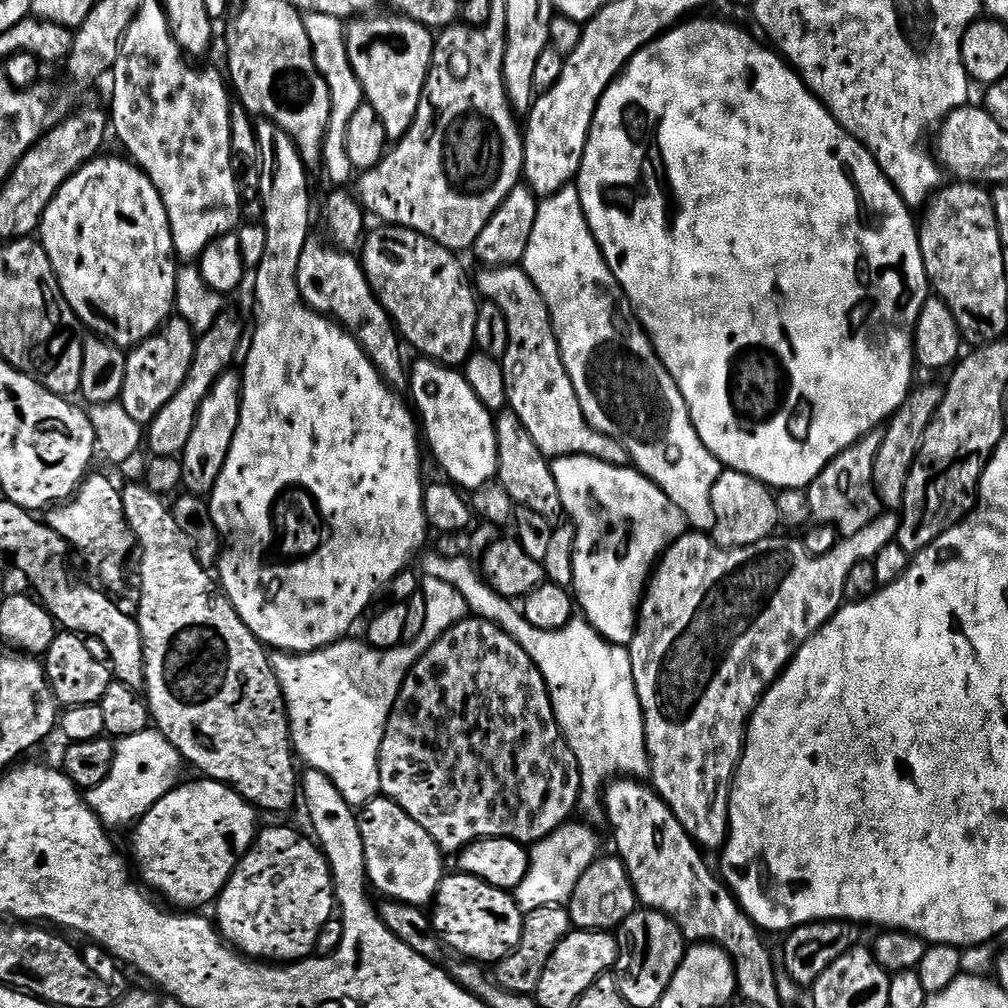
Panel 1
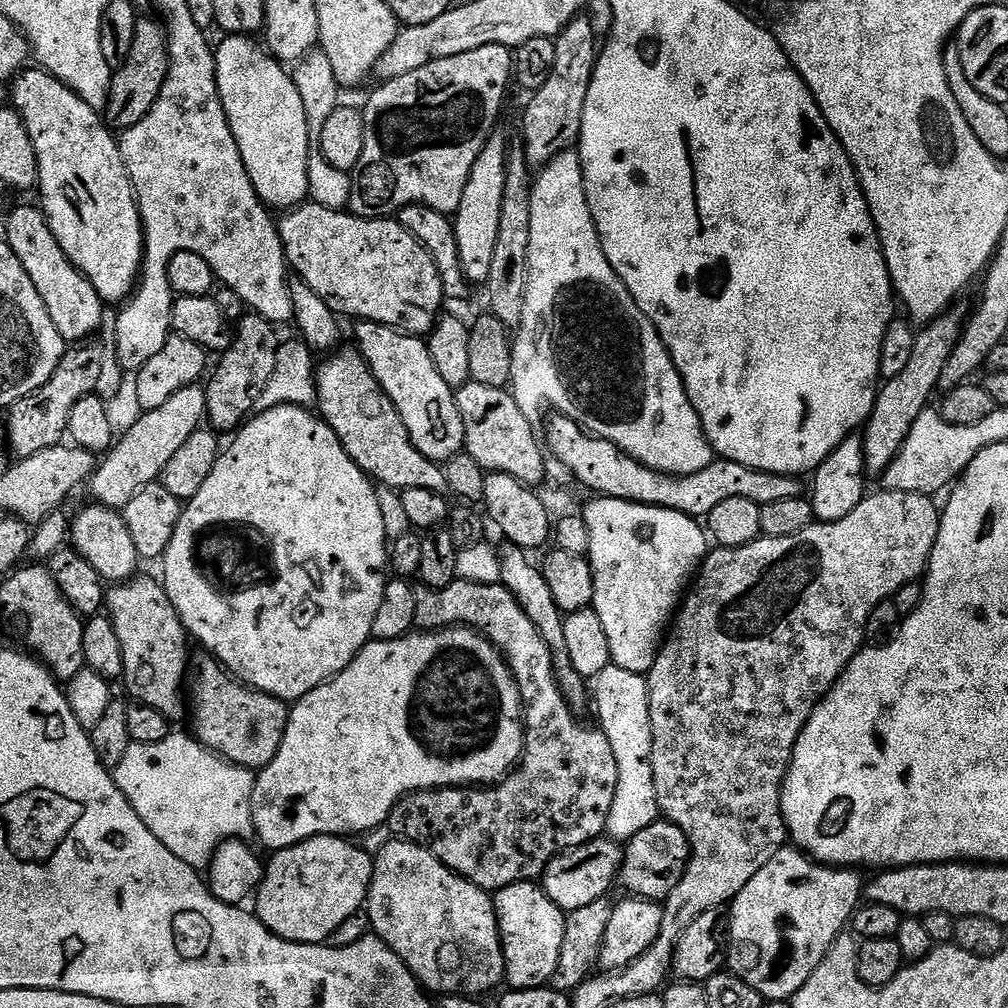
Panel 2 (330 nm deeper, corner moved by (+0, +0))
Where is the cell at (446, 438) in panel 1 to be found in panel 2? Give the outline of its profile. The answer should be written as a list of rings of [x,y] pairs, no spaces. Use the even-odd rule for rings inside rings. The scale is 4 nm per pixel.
[[[360,322],[355,327],[355,347],[390,402],[394,402],[412,445],[426,459],[437,462],[464,451],[464,427],[462,414],[458,414],[455,391],[442,379],[442,374],[438,374],[427,343],[419,336],[409,336],[407,332],[398,332],[381,324]]]

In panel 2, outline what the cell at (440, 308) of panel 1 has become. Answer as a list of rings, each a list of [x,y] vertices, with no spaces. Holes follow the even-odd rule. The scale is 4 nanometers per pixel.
[[[305,202],[279,217],[280,241],[284,244],[284,255],[291,271],[301,276],[341,317],[353,316],[353,321],[381,324],[407,332],[409,336],[427,337],[441,319],[440,307],[446,304],[442,278],[434,258],[418,241],[402,227],[395,218],[367,220],[352,215],[348,210],[337,210]]]

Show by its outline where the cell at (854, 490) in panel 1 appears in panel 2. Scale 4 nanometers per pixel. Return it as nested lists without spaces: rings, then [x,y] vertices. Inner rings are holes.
[[[956,311],[942,313],[935,320],[927,321],[917,331],[914,350],[902,369],[902,374],[883,381],[882,387],[877,391],[876,404],[862,428],[864,470],[869,477],[883,477],[890,462],[894,462],[898,450],[902,450],[902,442],[906,440],[906,434],[910,432],[910,426],[914,426],[918,414],[922,414],[933,403],[932,391],[940,388],[942,370],[946,370],[946,358],[950,358],[954,346],[960,340],[961,332],[964,331],[965,313]]]

